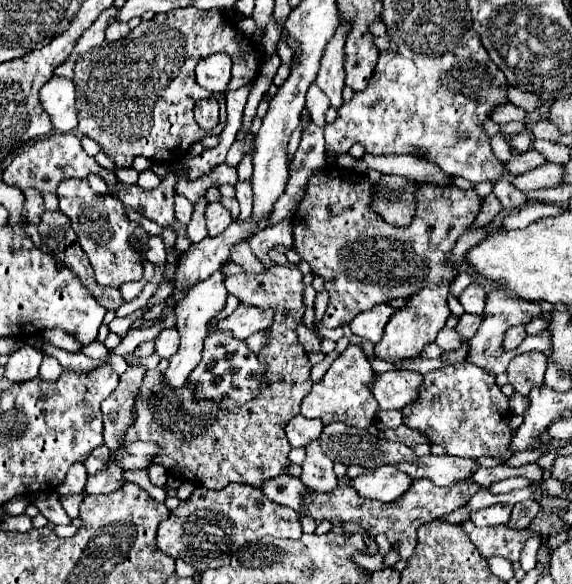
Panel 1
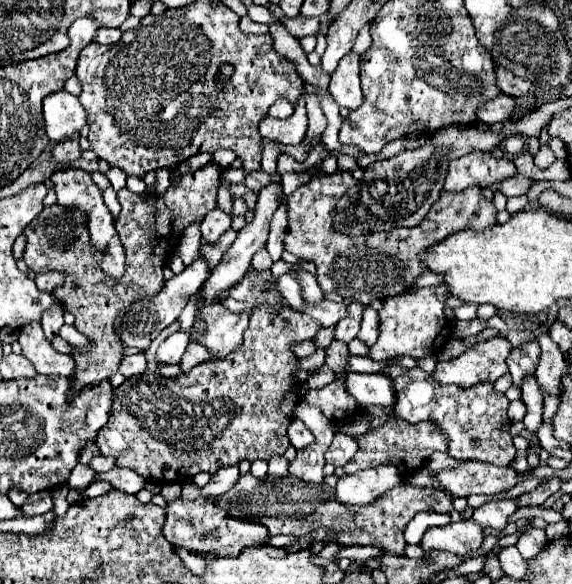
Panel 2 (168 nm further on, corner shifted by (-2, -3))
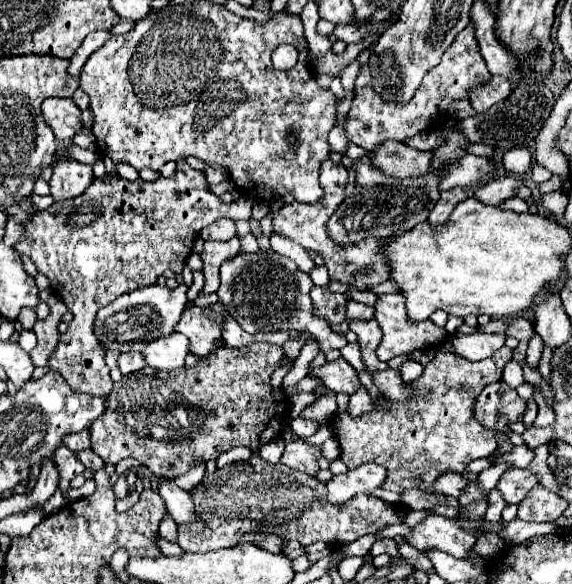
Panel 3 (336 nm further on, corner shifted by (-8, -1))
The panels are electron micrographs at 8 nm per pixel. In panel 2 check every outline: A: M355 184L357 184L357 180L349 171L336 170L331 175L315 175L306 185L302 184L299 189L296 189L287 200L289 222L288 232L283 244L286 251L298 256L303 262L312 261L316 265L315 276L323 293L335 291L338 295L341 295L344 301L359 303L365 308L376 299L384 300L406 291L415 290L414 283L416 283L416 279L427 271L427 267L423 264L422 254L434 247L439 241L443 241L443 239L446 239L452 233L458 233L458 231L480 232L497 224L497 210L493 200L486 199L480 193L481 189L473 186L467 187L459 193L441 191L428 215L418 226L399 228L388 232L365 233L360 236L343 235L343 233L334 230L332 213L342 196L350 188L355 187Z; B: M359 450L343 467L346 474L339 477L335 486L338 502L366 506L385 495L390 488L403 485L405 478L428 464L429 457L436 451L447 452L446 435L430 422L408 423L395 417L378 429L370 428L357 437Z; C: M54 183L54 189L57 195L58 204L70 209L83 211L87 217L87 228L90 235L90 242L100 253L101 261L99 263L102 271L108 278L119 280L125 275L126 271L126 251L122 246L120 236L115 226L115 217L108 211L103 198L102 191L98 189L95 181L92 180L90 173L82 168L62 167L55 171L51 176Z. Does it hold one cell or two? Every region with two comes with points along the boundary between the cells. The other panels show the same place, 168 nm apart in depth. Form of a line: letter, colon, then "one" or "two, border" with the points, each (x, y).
A: one
B: two, border (346, 474), (380, 464), (392, 464), (404, 478)
C: one

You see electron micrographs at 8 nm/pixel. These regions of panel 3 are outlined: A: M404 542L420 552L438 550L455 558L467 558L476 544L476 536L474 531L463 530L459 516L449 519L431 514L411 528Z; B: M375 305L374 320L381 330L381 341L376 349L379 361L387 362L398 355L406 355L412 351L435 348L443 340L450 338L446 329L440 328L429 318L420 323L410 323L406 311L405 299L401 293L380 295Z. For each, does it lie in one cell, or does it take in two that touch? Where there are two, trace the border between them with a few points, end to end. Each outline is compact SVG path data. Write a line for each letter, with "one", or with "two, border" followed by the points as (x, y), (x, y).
A: one
B: one

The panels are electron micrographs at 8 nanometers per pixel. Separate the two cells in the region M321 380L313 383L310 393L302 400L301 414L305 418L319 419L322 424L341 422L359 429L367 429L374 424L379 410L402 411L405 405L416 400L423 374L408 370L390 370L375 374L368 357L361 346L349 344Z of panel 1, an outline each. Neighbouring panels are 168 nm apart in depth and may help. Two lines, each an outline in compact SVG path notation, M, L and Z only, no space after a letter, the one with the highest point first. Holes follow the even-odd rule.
M349 344L338 358L332 361L330 368L321 380L313 383L310 393L302 400L301 414L305 418L319 419L322 424L341 422L359 429L367 429L374 424L379 411L378 404L370 392L375 372L361 346Z
M390 370L375 374L370 392L379 410L402 411L405 405L416 400L423 374L408 370Z

